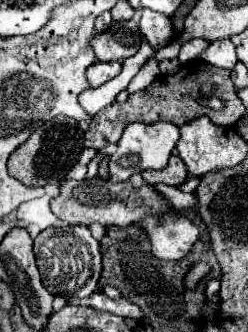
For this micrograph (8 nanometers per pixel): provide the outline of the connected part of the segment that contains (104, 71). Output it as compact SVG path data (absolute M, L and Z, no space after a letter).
M94 63L94 65L88 67L88 71L86 71L86 77L88 77L90 87L100 87L100 85L104 85L106 81L114 79L114 77L120 73L120 69L122 69L120 63Z

